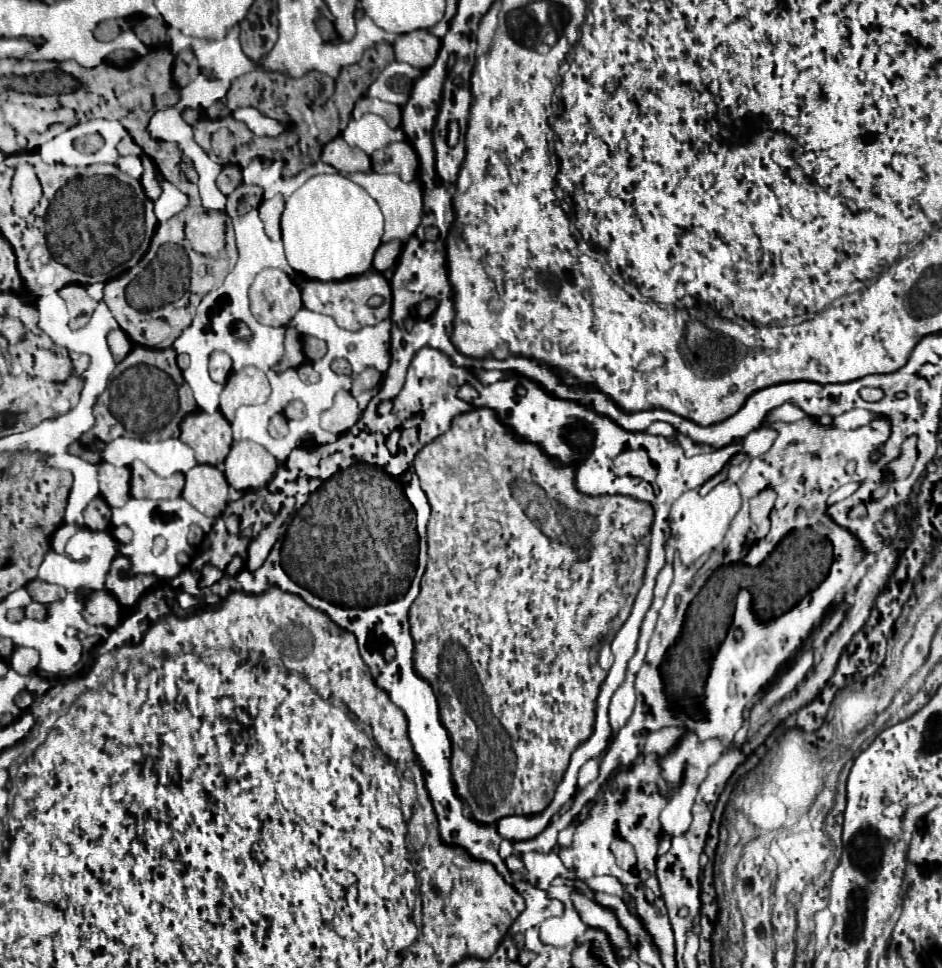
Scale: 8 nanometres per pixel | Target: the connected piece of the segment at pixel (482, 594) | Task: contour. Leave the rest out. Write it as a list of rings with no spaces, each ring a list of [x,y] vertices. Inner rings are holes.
[[[473,408],[465,414],[459,414],[453,420],[451,430],[447,430],[443,436],[435,438],[431,444],[423,446],[423,450],[413,460],[413,468],[421,480],[421,488],[425,490],[429,504],[431,504],[431,518],[427,524],[429,562],[427,562],[427,570],[421,580],[421,594],[409,610],[411,636],[417,646],[415,648],[415,670],[421,678],[429,680],[437,690],[437,698],[441,704],[441,720],[447,726],[449,736],[453,740],[453,760],[457,760],[457,744],[465,744],[465,760],[517,760],[517,772],[513,772],[513,784],[509,784],[509,796],[505,796],[505,800],[501,800],[501,804],[485,804],[485,800],[477,800],[477,796],[469,796],[469,804],[467,804],[469,812],[473,812],[473,816],[477,820],[481,820],[483,824],[493,824],[501,816],[511,816],[511,814],[537,814],[549,806],[549,800],[553,800],[555,788],[563,780],[563,772],[569,766],[569,758],[571,758],[573,750],[581,742],[585,742],[593,732],[597,696],[599,696],[599,688],[607,676],[597,662],[599,650],[605,644],[605,636],[607,636],[607,644],[609,644],[613,640],[613,634],[619,628],[619,624],[627,620],[627,614],[633,608],[635,594],[639,592],[639,588],[643,584],[643,572],[647,566],[647,552],[649,552],[649,540],[651,540],[649,532],[651,532],[651,524],[653,524],[653,508],[651,508],[651,504],[629,498],[629,496],[617,496],[617,500],[603,500],[603,498],[581,494],[575,488],[575,464],[559,464],[555,458],[547,456],[539,444],[523,442],[521,438],[517,438],[513,434],[513,430],[507,424],[503,424],[499,420],[497,412],[491,408]],[[619,558],[629,560],[629,564],[633,566],[633,570],[629,572],[627,584],[617,582],[615,562]]]

